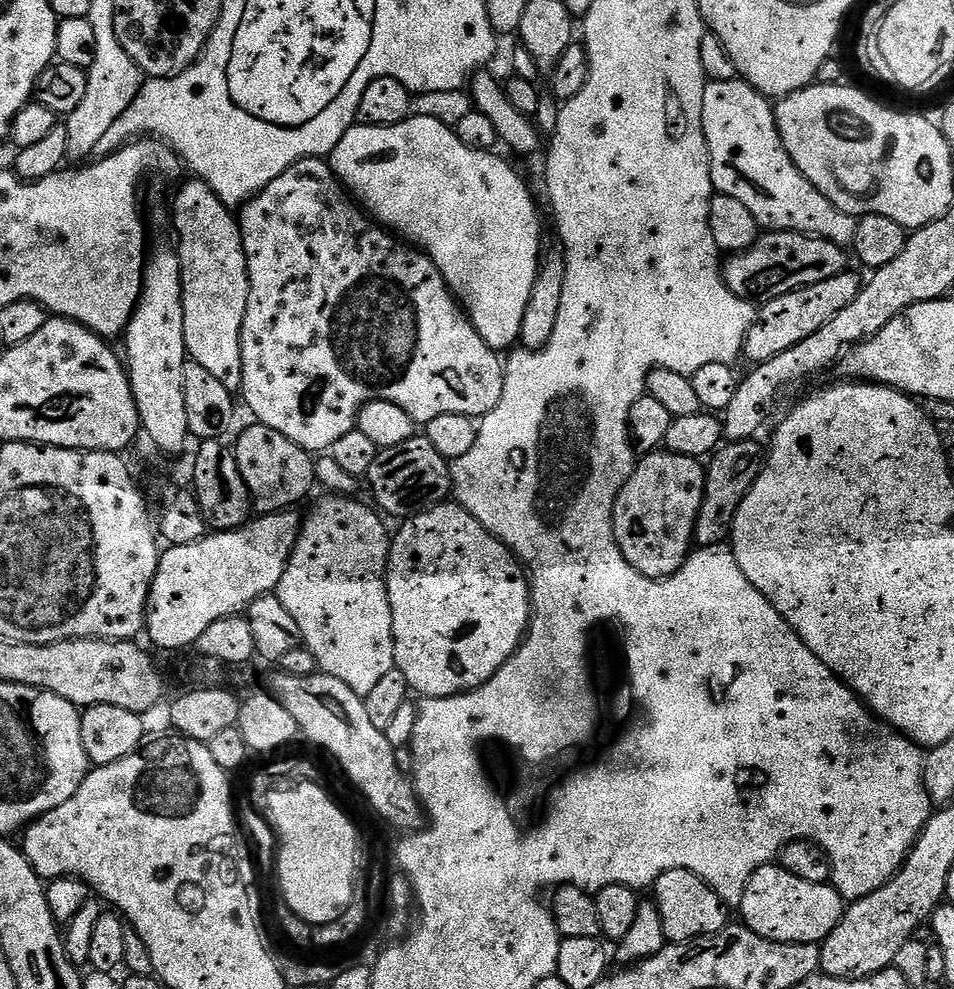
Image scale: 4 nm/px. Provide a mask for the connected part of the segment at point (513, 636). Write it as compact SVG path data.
M459 502L436 504L432 508L407 517L403 521L400 533L390 540L388 553L388 597L392 611L394 626L394 650L396 651L396 667L406 674L406 682L413 693L421 692L421 697L435 698L437 696L458 696L461 692L472 692L481 688L490 677L500 669L507 660L516 653L528 630L532 619L532 592L528 589L528 577L525 565L494 534L486 531L480 523L471 516Z

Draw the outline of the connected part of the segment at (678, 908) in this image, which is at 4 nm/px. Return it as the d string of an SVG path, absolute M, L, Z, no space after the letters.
M666 870L656 879L655 892L654 903L658 914L662 918L662 930L664 931L665 941L673 944L685 944L703 936L718 934L729 923L729 909L722 902L722 898L718 898L715 890L706 882L702 882L702 878L698 878L698 874L690 874L690 870Z

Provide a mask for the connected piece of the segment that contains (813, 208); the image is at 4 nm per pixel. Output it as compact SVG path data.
M739 78L730 82L708 80L702 98L702 130L708 147L713 189L719 195L738 198L738 202L743 202L750 209L750 214L754 214L761 229L769 232L801 232L803 236L817 236L834 242L842 249L852 245L857 217L838 210L838 206L834 206L834 202L830 202L830 198L826 198L826 194L817 190L802 174L802 170L794 166L790 154L786 154L786 146L776 125L776 109L769 97Z

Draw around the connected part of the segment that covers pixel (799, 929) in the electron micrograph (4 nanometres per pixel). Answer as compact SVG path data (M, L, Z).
M773 862L759 868L748 879L738 912L745 928L754 930L754 934L767 940L821 945L844 917L845 907L844 897L831 883L806 882L806 878L798 878Z

